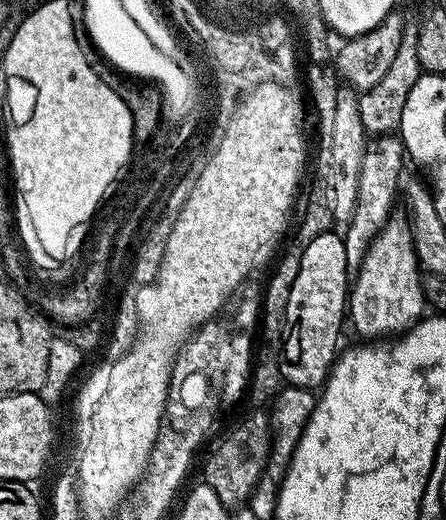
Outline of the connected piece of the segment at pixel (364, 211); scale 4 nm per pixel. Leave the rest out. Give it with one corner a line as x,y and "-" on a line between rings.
394,134
381,135
373,139
365,149
358,184
357,204
350,221
346,224
345,230
347,230
342,236
346,248
347,276
350,280
356,278
362,260
365,259
366,252
369,250
369,244
380,234
380,230
392,216
394,198
395,196
397,198
400,188
402,162
405,160
406,151
403,142

